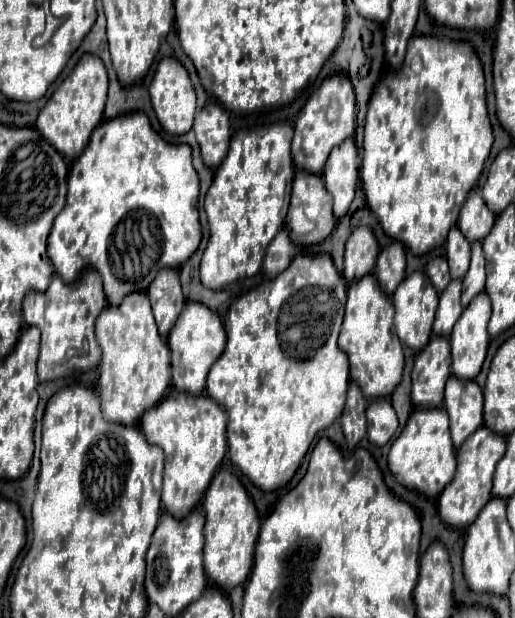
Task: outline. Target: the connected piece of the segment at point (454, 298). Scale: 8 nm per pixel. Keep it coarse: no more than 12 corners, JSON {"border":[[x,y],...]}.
{"border":[[462,280],[440,294],[434,334],[450,336],[462,314]]}

